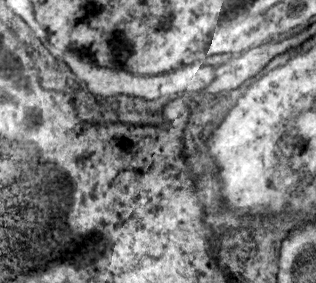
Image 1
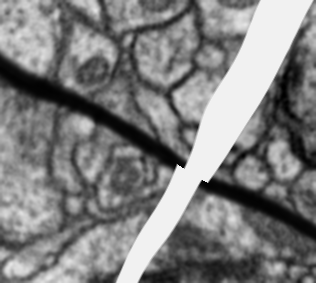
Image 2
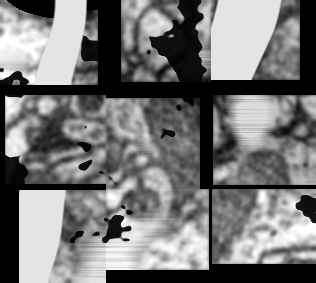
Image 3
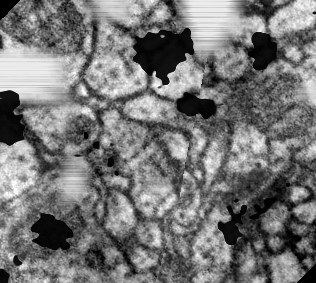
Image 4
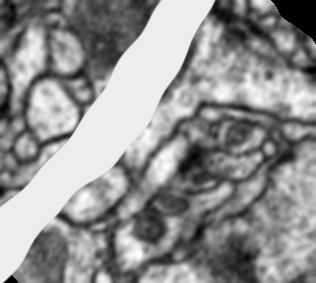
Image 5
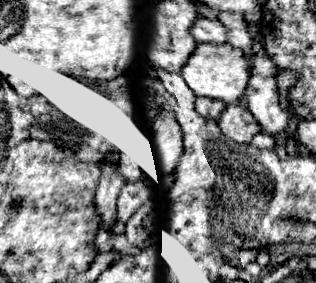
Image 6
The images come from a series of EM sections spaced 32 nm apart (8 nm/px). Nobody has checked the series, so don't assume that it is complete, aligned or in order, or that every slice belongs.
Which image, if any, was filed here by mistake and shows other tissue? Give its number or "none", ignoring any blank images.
1

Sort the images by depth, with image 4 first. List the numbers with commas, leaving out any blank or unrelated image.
4, 2, 6, 5, 3

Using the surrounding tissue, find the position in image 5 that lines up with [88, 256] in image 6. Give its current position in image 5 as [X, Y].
[298, 145]

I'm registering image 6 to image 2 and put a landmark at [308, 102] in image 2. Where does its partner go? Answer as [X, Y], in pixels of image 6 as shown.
[292, 52]

